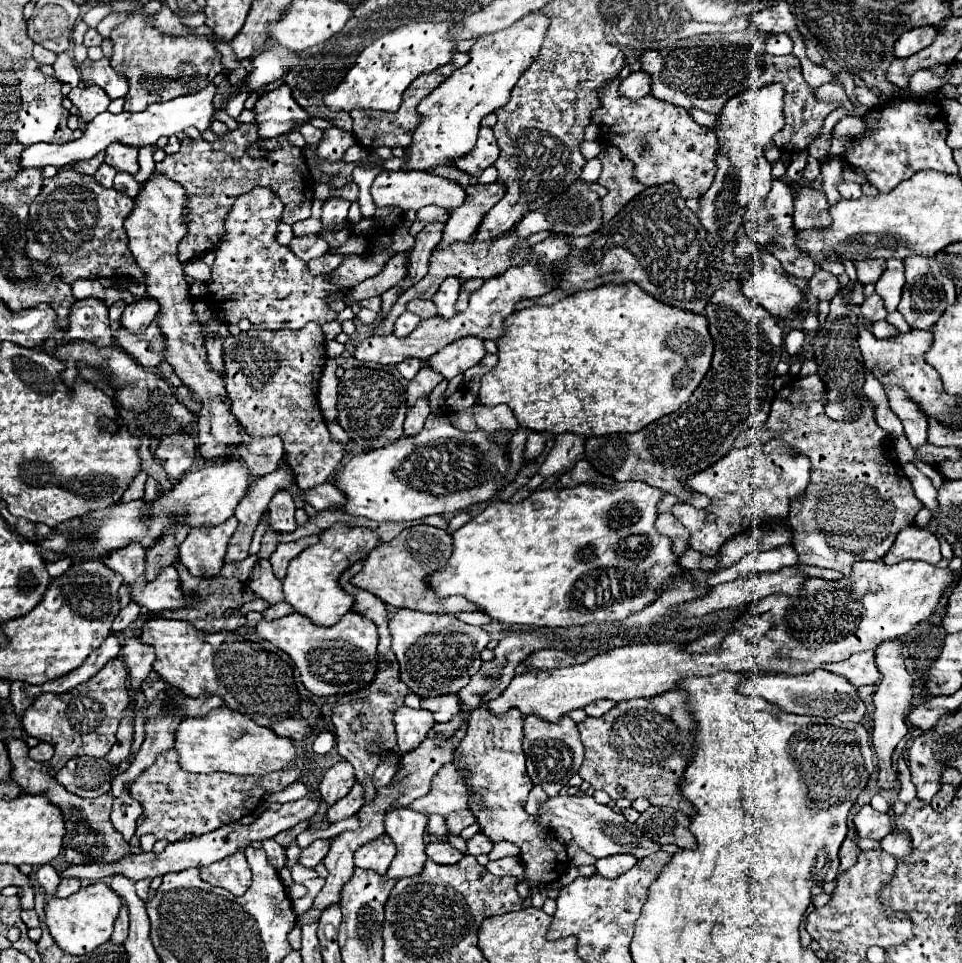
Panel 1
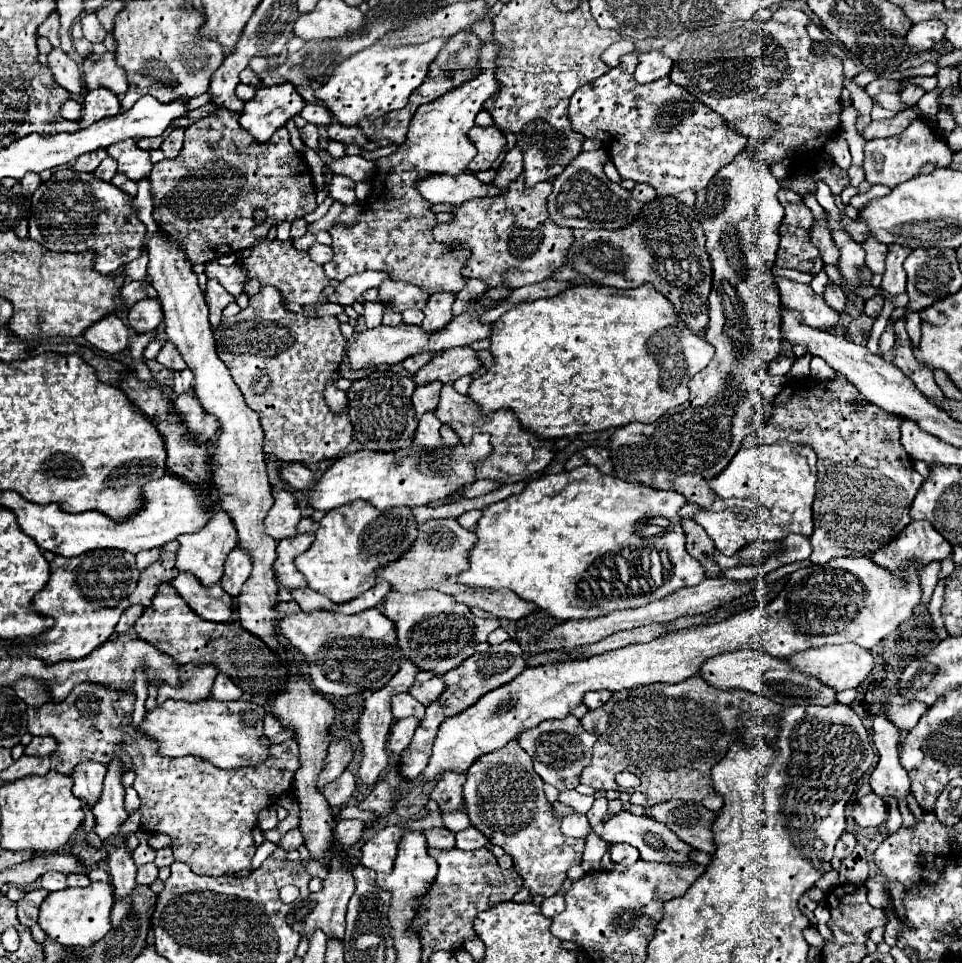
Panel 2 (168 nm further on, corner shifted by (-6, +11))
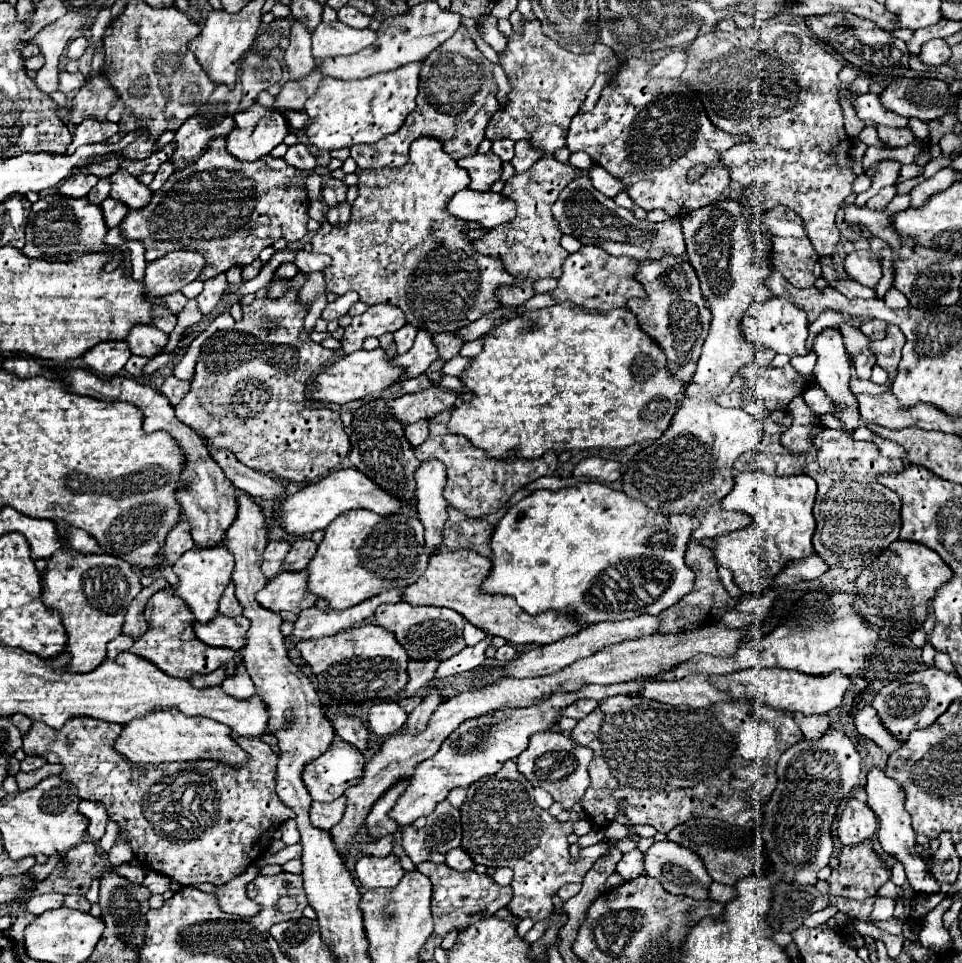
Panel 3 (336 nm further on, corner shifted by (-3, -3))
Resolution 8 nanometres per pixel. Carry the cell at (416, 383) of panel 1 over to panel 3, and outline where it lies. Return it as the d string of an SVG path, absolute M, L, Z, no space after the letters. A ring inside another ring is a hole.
M418 420L418 422L414 422L414 424L410 424L410 426L406 426L406 438L410 440L410 444L412 446L418 446L418 444L422 444L424 440L426 440L426 432L428 432L428 420Z

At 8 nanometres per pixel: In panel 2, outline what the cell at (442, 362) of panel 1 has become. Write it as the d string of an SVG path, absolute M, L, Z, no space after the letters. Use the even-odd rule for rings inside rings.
M469 346L445 350L443 354L437 354L429 364L425 364L421 370L413 374L415 386L429 384L429 382L455 382L461 376L471 376L481 368L479 358L475 356L475 350Z

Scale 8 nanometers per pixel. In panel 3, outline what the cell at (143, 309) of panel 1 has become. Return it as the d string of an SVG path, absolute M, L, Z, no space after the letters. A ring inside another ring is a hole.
M136 324L128 338L126 338L132 354L138 354L138 356L156 356L160 354L160 350L166 346L168 342L168 334L164 334L162 330L158 330L154 324Z

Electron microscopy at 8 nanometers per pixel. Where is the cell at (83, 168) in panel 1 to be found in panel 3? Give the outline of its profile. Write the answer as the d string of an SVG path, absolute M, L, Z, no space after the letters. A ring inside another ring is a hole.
M78 172L78 174L72 174L68 180L64 180L64 182L60 184L58 192L64 194L64 196L82 198L82 196L86 196L86 194L92 190L92 186L94 186L96 182L98 182L98 176Z

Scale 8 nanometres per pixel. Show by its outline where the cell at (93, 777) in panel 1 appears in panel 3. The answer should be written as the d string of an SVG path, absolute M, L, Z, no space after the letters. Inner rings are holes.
M82 800L80 806L78 806L78 812L84 814L90 824L88 824L88 834L92 836L92 840L100 840L102 834L104 834L104 828L106 828L106 822L108 822L108 814L106 814L106 808L94 800Z

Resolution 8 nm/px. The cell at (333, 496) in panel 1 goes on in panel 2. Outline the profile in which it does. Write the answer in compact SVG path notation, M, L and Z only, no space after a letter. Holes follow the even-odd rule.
M287 464L279 468L279 474L281 474L281 480L287 482L295 490L309 490L315 482L313 472L305 468L303 464Z

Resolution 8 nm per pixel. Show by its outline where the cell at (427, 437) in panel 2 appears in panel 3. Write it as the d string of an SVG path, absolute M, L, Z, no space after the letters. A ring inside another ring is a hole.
M426 460L414 472L416 480L416 510L418 518L426 530L426 546L430 552L442 544L442 528L448 520L446 506L442 492L446 486L446 470L438 460Z

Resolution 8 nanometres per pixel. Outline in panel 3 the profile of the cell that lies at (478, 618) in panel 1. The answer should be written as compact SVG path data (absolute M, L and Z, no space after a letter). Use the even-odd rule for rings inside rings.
M466 624L466 626L464 626L464 640L466 640L468 646L478 644L482 638L486 638L486 632L482 632L480 628L476 628L476 626L472 626L472 624Z

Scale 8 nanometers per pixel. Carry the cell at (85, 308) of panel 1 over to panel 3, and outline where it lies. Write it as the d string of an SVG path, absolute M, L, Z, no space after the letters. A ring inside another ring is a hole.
M124 340L100 342L94 348L90 348L82 358L88 364L88 368L92 368L94 372L112 376L112 374L118 374L124 368L124 364L128 362L130 348Z

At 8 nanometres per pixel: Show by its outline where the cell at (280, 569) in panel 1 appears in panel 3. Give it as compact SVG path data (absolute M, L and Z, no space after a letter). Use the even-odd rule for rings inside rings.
M308 570L302 572L280 572L274 580L270 580L258 594L258 602L264 608L270 608L274 612L290 610L294 614L310 608L316 604L316 596L308 592L306 588Z

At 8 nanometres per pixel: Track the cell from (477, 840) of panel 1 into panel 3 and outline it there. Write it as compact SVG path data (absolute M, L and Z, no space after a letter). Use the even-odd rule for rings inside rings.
M454 848L446 854L446 864L454 870L472 870L476 864L470 860L470 854L464 848Z

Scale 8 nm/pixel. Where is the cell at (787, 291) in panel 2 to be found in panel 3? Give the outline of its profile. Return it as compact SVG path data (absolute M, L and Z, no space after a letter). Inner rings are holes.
M824 328L822 332L816 334L814 338L814 352L818 354L818 362L814 368L814 376L816 376L816 384L822 386L826 390L826 394L840 404L840 414L836 414L840 418L840 422L848 428L854 430L858 428L858 420L860 420L860 412L858 412L858 402L854 398L854 394L848 388L850 382L850 362L846 356L846 348L842 344L842 334L836 328Z

